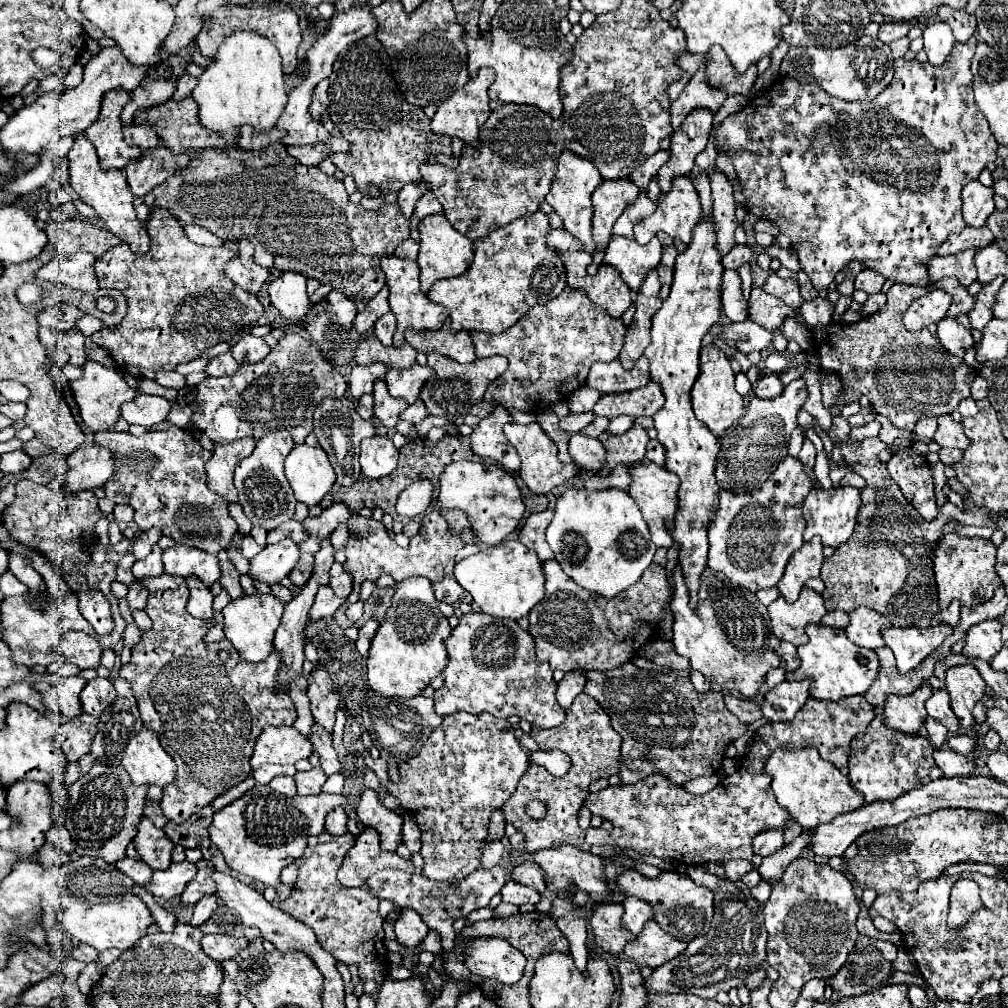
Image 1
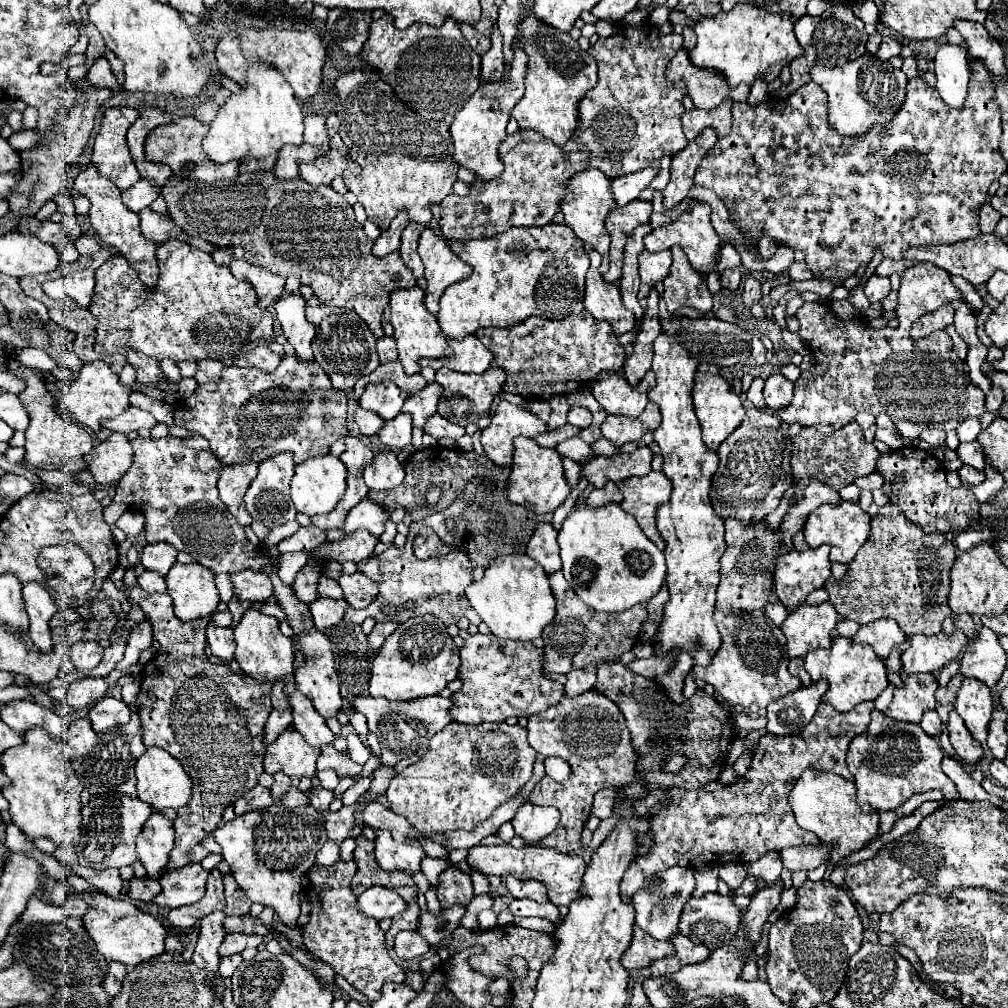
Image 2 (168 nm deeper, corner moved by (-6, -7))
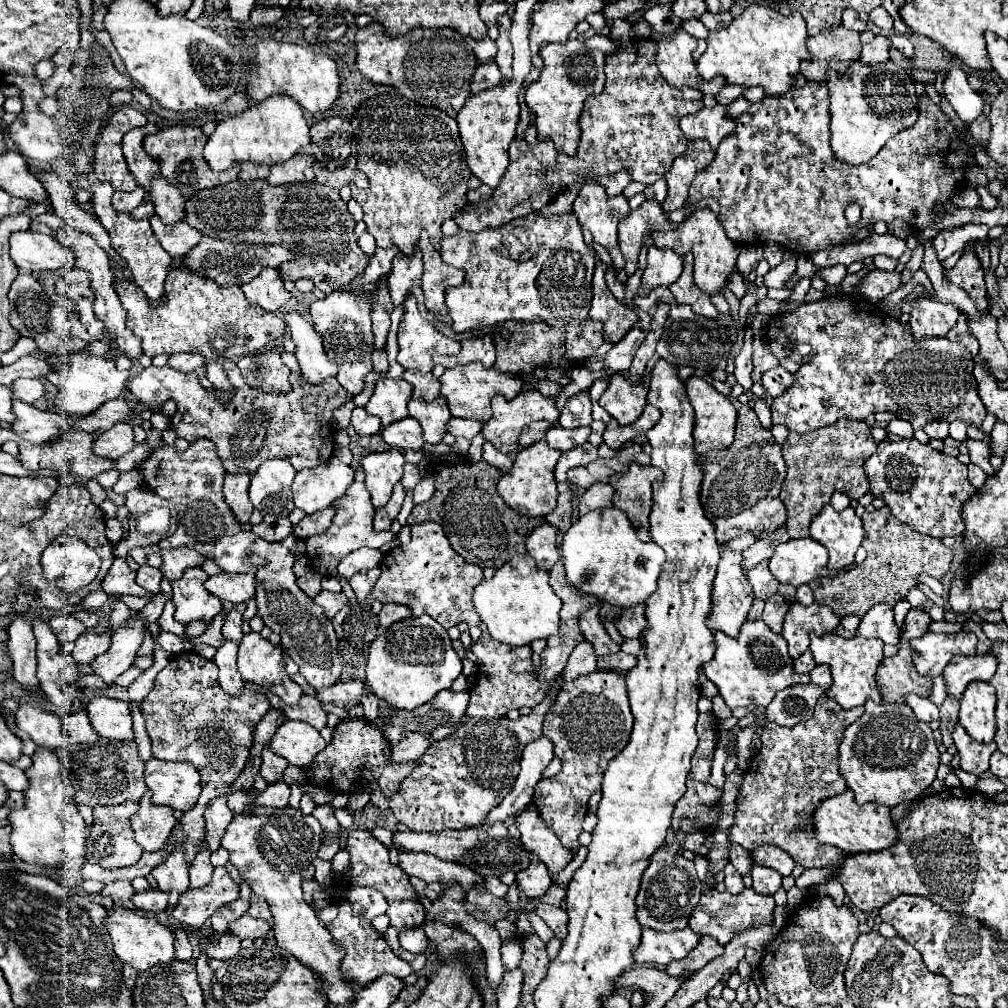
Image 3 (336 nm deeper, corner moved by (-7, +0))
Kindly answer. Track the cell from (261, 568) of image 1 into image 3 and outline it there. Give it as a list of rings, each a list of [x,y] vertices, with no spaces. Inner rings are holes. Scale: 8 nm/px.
[[[217,573],[205,581],[205,589],[217,595],[221,601],[243,603],[255,597],[255,575],[253,573]]]

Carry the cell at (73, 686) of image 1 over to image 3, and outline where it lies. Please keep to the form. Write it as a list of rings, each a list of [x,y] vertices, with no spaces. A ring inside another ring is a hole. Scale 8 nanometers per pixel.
[[[133,613],[123,625],[113,629],[113,641],[109,651],[89,663],[93,675],[101,677],[107,685],[111,685],[123,671],[127,671],[133,665],[137,649],[143,641],[145,627],[147,625],[139,621],[137,613]]]

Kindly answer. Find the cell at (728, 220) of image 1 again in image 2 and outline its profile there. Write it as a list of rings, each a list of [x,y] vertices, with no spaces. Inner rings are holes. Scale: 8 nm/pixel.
[[[732,268],[732,270],[726,270],[726,272],[722,274],[722,286],[728,288],[728,290],[732,290],[732,292],[740,290],[740,282],[742,282],[742,272],[740,272],[740,268]]]

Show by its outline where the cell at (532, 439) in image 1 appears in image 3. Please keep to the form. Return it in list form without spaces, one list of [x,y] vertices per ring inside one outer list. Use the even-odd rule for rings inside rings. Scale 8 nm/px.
[[[543,439],[529,447],[521,447],[517,451],[511,471],[505,473],[497,483],[497,491],[503,497],[503,501],[511,509],[515,509],[517,513],[523,513],[523,515],[537,517],[537,515],[551,513],[557,505],[557,493],[559,493],[557,481],[555,481],[555,465],[557,465],[559,457],[561,457],[561,453],[557,449],[551,449],[547,445],[547,441],[543,441]]]

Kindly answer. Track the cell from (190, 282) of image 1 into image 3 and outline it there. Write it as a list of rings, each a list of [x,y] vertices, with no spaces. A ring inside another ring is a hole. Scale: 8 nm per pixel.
[[[177,257],[169,269],[167,297],[161,305],[153,305],[125,271],[117,269],[115,273],[115,291],[127,311],[127,327],[141,339],[145,355],[199,353],[219,363],[225,359],[237,361],[243,355],[259,353],[285,335],[285,321],[275,313],[259,309],[259,305],[251,305],[239,287],[215,285],[215,281],[207,281],[207,277],[199,277],[195,271],[177,265],[183,265],[183,257]]]

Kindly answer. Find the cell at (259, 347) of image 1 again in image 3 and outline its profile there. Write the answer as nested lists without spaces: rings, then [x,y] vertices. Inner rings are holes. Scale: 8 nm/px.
[[[265,351],[257,355],[245,355],[237,361],[247,385],[265,393],[289,393],[289,367],[281,361],[279,351]]]

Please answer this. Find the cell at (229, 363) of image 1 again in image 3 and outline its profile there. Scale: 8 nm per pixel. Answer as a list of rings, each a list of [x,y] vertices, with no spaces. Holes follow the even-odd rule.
[[[181,353],[181,355],[171,355],[171,359],[169,359],[169,367],[183,371],[183,373],[191,373],[203,365],[205,365],[205,359],[199,353],[193,353],[193,355]]]

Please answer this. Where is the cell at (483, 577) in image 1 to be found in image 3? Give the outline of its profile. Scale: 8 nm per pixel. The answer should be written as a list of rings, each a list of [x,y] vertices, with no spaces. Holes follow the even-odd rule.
[[[515,555],[499,567],[489,581],[475,587],[473,603],[493,639],[507,645],[529,645],[533,639],[547,639],[559,629],[561,599],[549,585],[549,573],[539,569],[531,555]]]

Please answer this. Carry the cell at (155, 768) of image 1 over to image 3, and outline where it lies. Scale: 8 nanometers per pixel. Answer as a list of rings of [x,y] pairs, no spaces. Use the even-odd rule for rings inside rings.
[[[157,757],[145,763],[145,785],[151,789],[151,801],[155,805],[167,805],[179,811],[189,811],[201,793],[199,773],[193,765],[159,761]]]

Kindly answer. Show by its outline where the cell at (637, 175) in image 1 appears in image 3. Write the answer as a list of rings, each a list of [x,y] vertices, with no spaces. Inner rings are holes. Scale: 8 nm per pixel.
[[[621,169],[617,175],[599,177],[597,183],[601,183],[607,189],[607,195],[621,195],[623,189],[631,183],[631,175],[627,173],[627,169]]]

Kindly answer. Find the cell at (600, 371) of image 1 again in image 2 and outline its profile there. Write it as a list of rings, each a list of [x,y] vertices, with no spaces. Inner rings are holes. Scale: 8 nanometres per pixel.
[[[648,372],[646,378],[638,386],[630,386],[624,378],[612,374],[604,380],[598,380],[592,384],[592,394],[598,400],[598,404],[608,412],[616,416],[640,416],[642,410],[648,404],[648,390],[654,386],[654,374]]]

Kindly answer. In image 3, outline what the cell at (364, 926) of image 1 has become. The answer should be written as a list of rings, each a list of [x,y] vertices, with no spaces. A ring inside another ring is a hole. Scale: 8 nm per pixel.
[[[345,869],[345,871],[341,873],[341,879],[335,879],[333,885],[331,885],[331,893],[333,893],[331,903],[337,905],[339,913],[337,913],[337,917],[327,925],[327,927],[331,929],[333,941],[345,951],[345,957],[343,957],[343,961],[341,961],[341,973],[343,973],[343,977],[347,977],[347,981],[351,981],[353,987],[361,989],[361,987],[367,987],[371,981],[375,981],[377,977],[381,977],[381,975],[385,975],[385,973],[391,973],[391,975],[401,977],[401,979],[407,977],[407,975],[411,975],[411,973],[413,973],[411,965],[409,965],[407,961],[403,961],[401,957],[397,957],[397,955],[391,951],[391,947],[387,945],[387,941],[383,939],[383,935],[381,935],[377,929],[373,929],[371,921],[353,915],[351,903],[349,903],[349,901],[345,899],[345,895],[343,895],[343,891],[349,889],[349,873],[347,873],[347,871],[349,871],[349,869]]]

